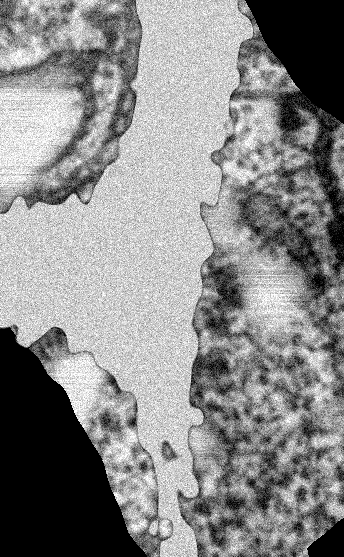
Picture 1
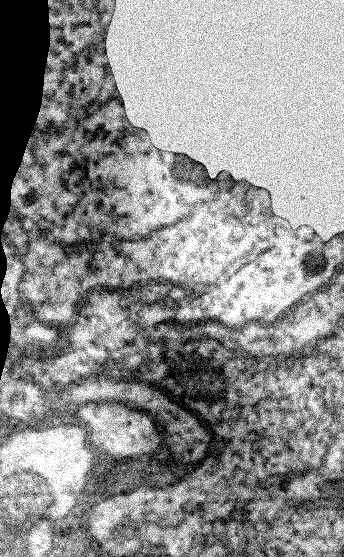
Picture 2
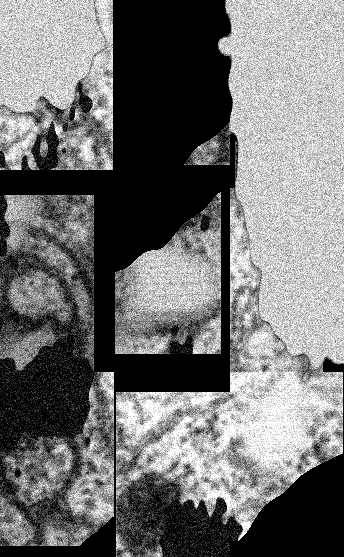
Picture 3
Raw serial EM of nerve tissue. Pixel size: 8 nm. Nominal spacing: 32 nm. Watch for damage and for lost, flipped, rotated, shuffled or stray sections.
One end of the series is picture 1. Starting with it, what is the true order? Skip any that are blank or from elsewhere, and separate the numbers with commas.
1, 2, 3

